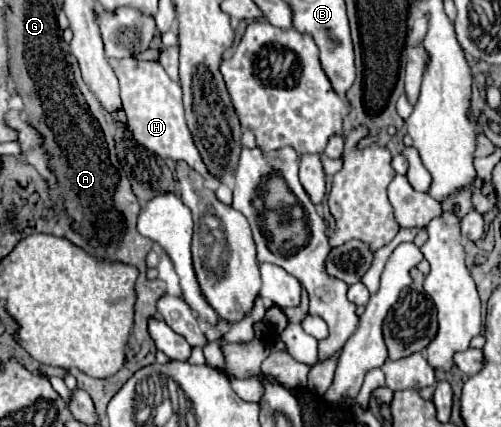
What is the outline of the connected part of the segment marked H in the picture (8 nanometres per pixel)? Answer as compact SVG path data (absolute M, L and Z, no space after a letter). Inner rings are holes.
M134 57L108 59L108 61L120 81L120 97L122 97L122 103L128 115L128 127L134 139L146 149L160 155L162 159L186 161L202 177L210 177L192 143L192 135L184 121L180 83L172 81L158 61L140 61Z

